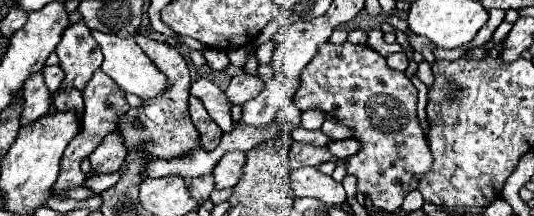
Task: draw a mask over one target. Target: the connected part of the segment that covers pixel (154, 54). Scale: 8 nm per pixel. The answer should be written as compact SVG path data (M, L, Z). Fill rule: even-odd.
M137 34L137 44L151 58L155 68L167 76L167 88L165 88L165 92L157 94L155 98L145 100L141 106L129 108L123 116L119 116L115 132L119 132L119 136L123 138L123 144L129 152L139 150L139 152L153 156L153 158L173 160L173 158L187 156L193 150L199 150L201 138L199 138L199 132L189 118L189 108L187 108L189 86L191 86L187 62L177 52L177 48L171 44L157 42L157 40L151 40L147 36L141 36L141 34Z

